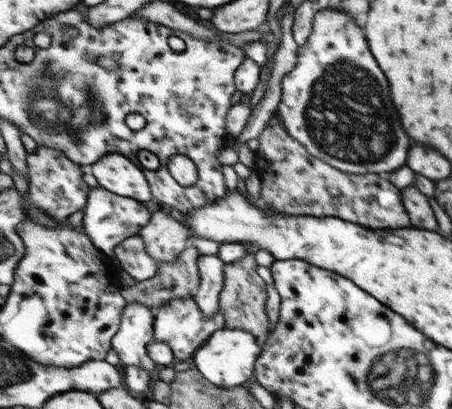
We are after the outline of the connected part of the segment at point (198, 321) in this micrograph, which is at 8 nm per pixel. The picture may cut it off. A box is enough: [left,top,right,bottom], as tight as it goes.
[155,296,226,362]

